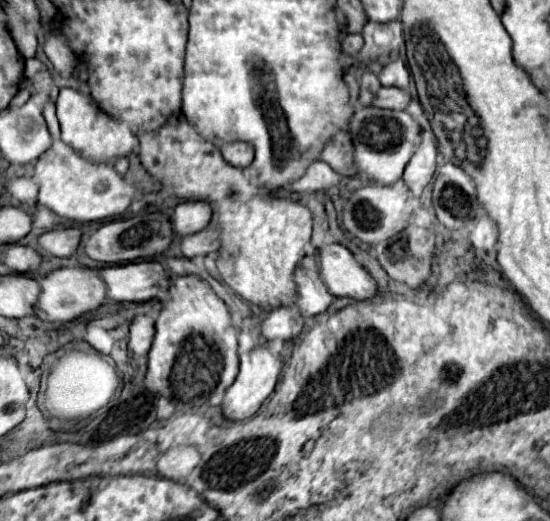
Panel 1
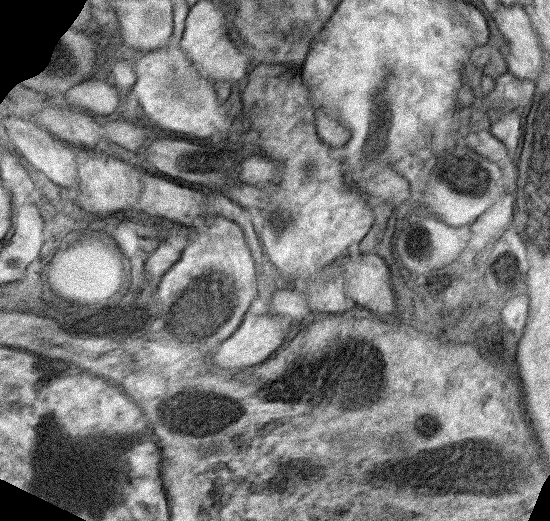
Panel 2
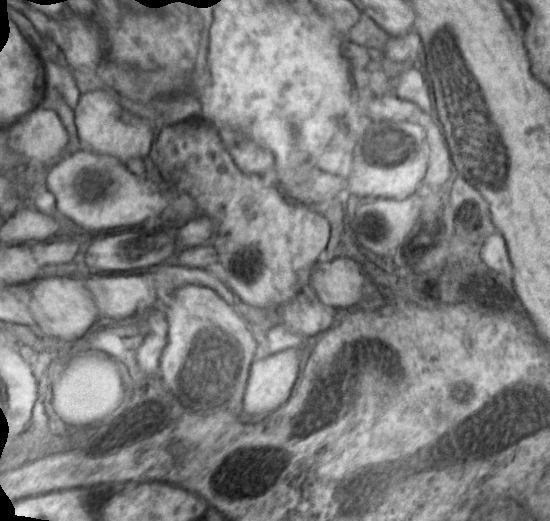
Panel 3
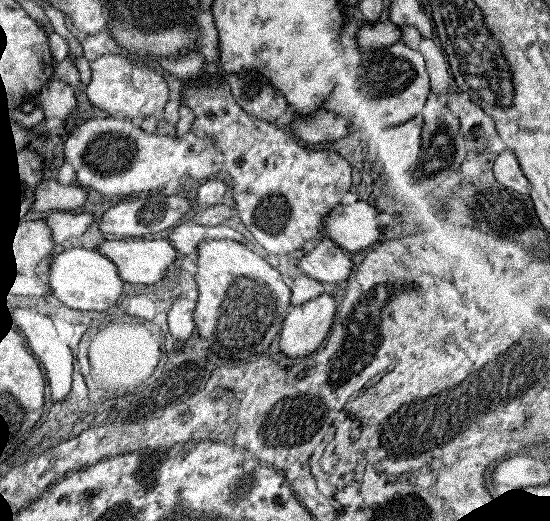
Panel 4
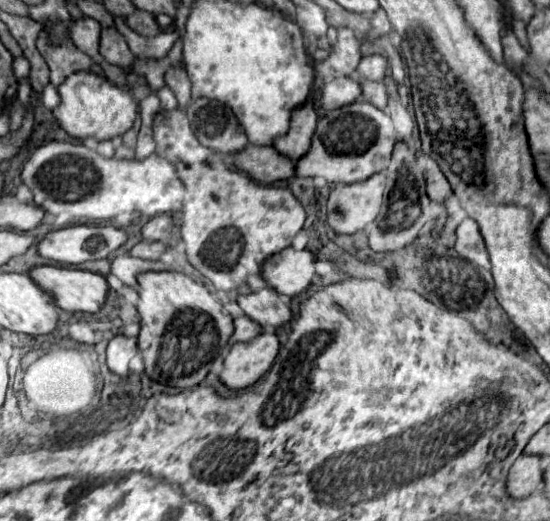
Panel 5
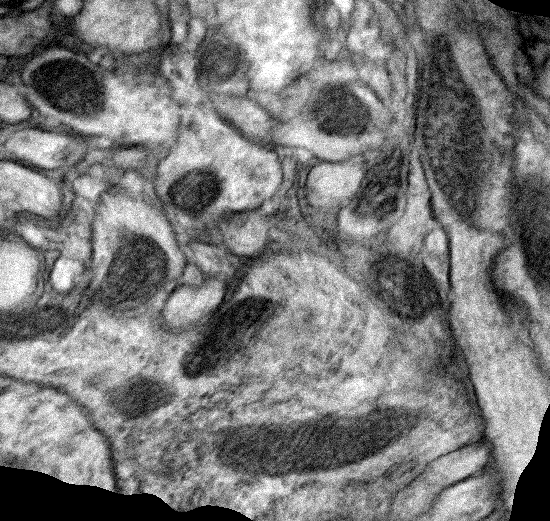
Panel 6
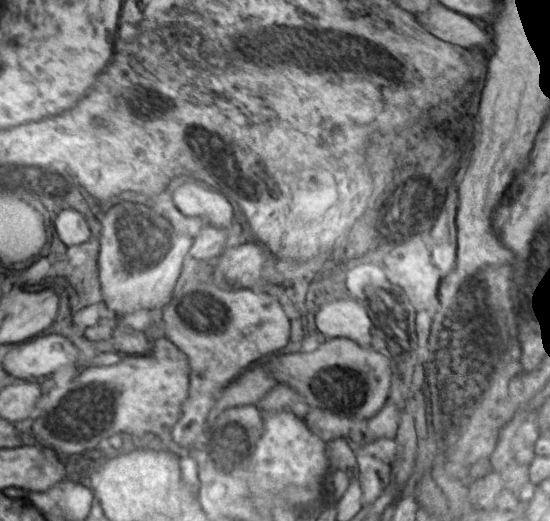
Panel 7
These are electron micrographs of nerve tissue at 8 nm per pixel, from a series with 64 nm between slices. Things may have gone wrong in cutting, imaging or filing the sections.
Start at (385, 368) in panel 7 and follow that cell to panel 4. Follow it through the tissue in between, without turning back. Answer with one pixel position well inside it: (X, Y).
(389, 89)

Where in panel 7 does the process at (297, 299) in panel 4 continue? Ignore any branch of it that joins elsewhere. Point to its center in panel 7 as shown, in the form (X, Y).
(190, 225)

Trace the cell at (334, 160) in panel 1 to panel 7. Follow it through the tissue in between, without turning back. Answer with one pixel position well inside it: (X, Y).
(279, 398)

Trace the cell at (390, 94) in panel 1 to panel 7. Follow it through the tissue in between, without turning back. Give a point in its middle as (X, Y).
(330, 427)

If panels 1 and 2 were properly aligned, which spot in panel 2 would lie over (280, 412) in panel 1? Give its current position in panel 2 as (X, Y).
(257, 385)

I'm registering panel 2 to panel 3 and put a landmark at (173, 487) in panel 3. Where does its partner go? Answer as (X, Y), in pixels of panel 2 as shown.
(124, 393)

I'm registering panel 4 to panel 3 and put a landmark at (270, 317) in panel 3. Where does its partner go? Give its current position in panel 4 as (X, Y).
(300, 266)

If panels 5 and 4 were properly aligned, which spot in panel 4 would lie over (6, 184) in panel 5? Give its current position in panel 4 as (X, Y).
(51, 165)

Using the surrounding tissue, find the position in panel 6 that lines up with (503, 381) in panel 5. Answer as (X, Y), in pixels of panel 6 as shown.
(429, 396)

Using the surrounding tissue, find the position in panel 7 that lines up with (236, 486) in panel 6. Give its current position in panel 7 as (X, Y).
(239, 14)

